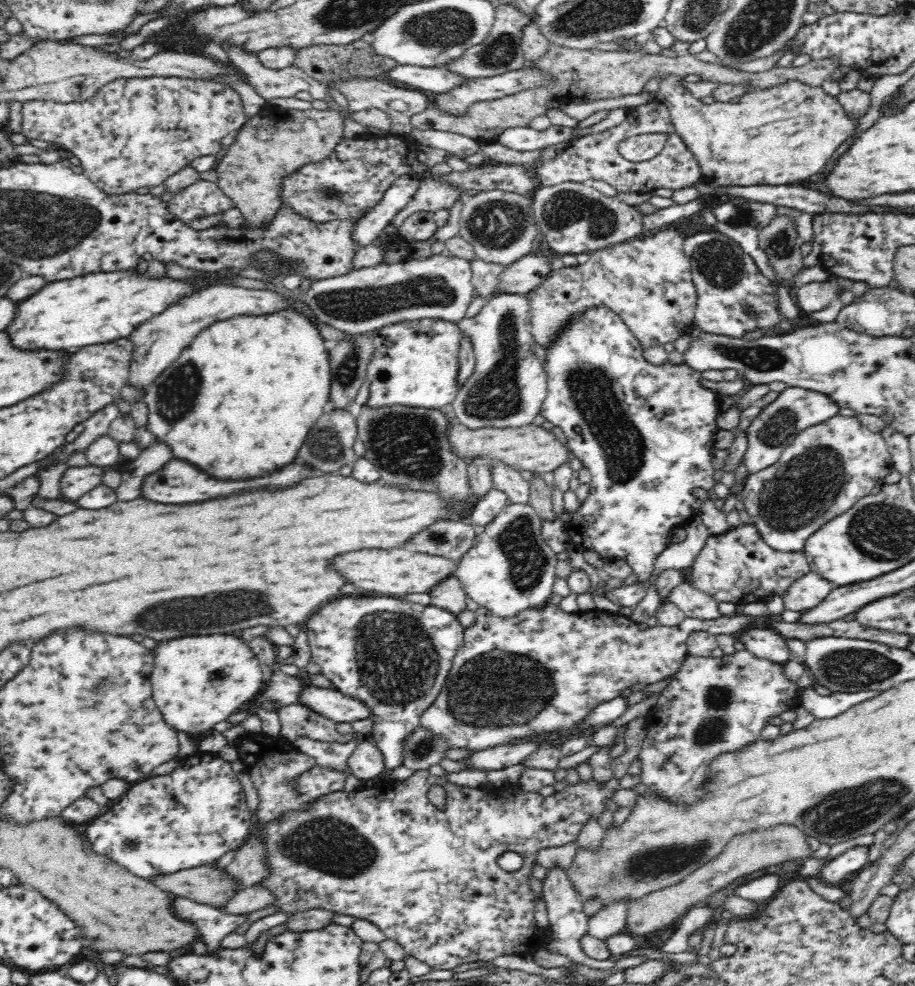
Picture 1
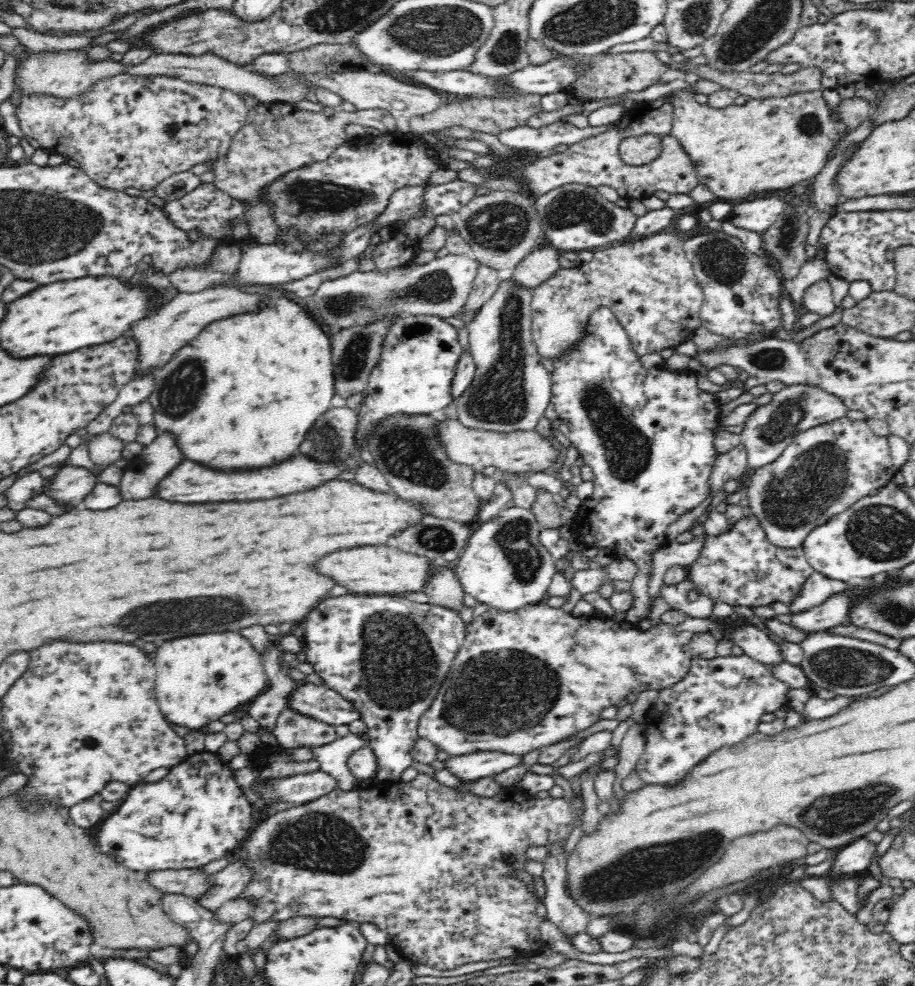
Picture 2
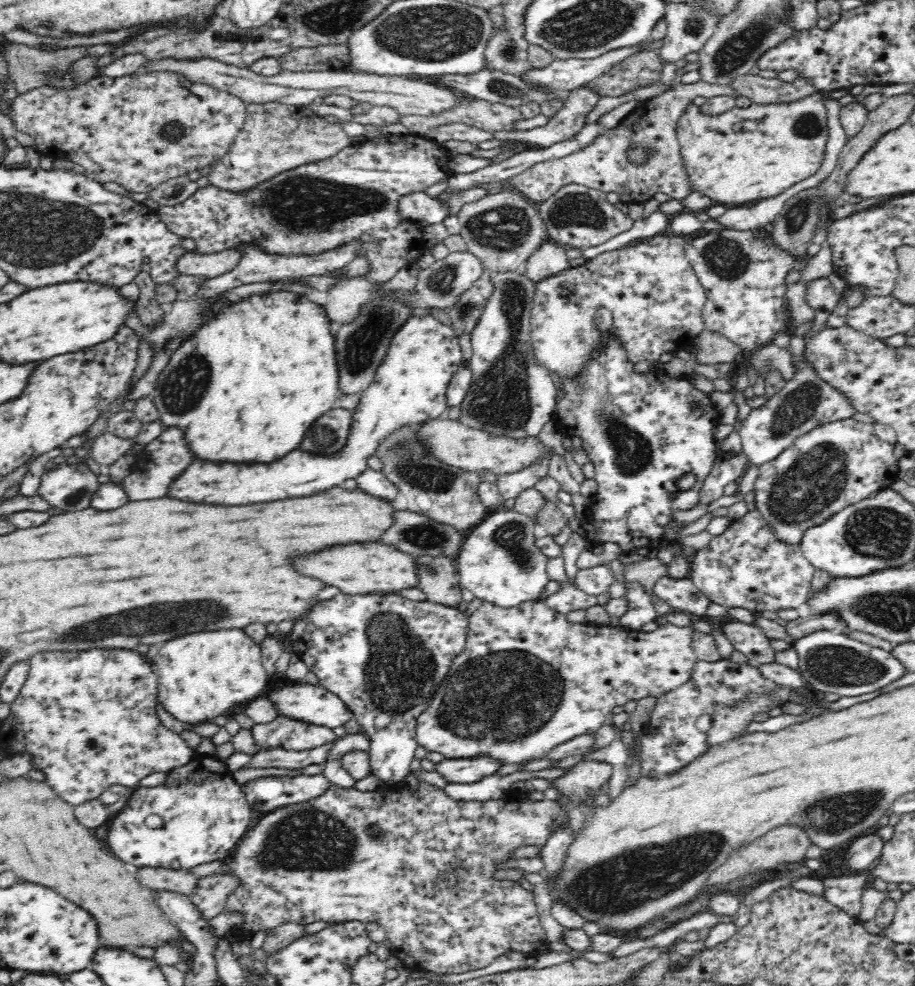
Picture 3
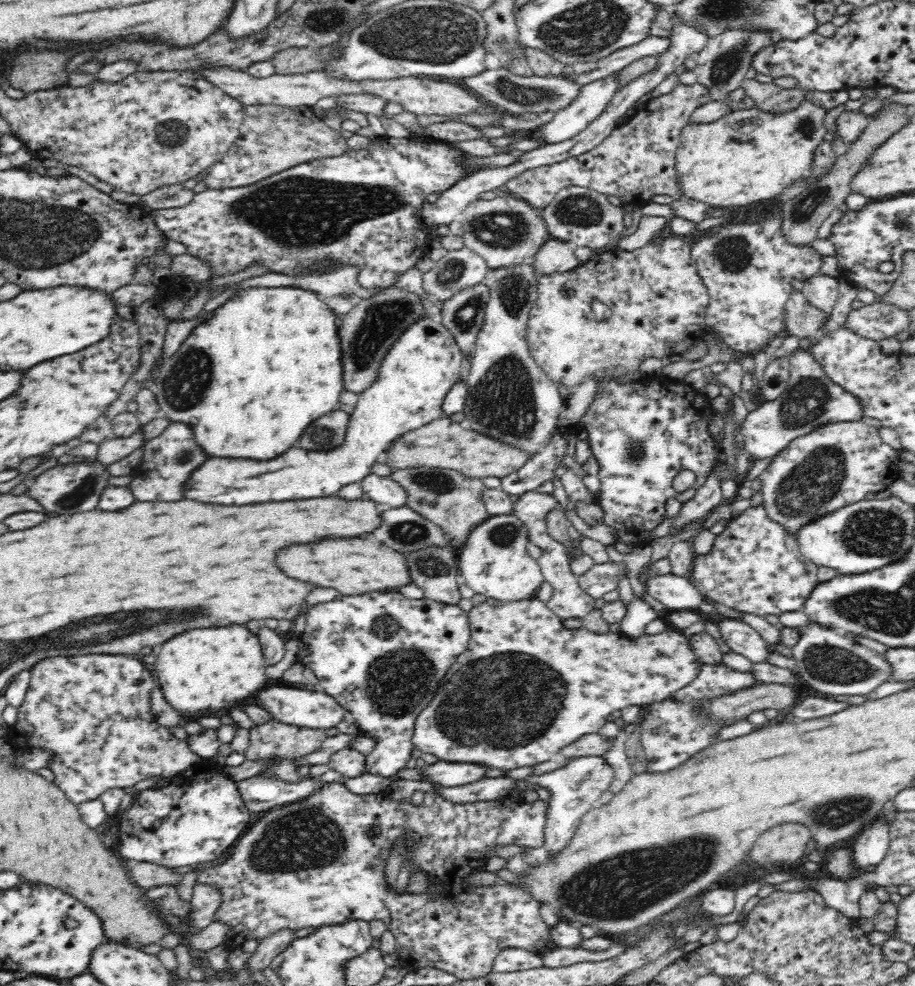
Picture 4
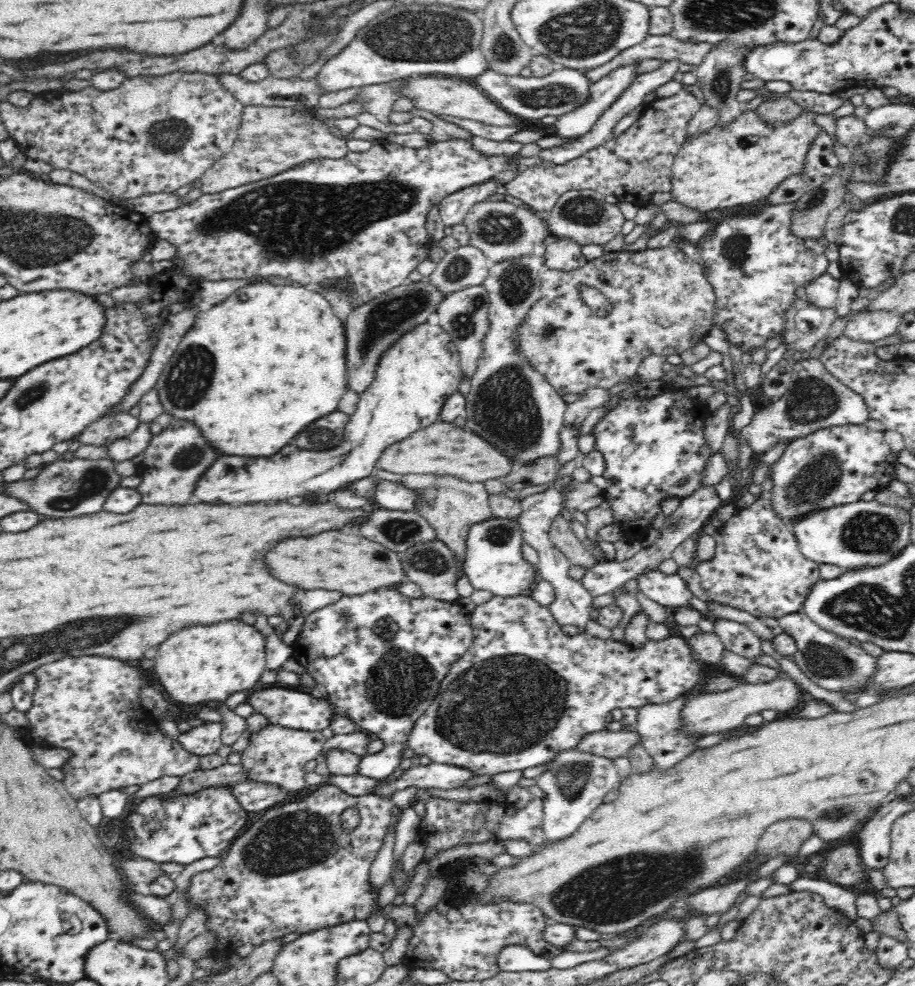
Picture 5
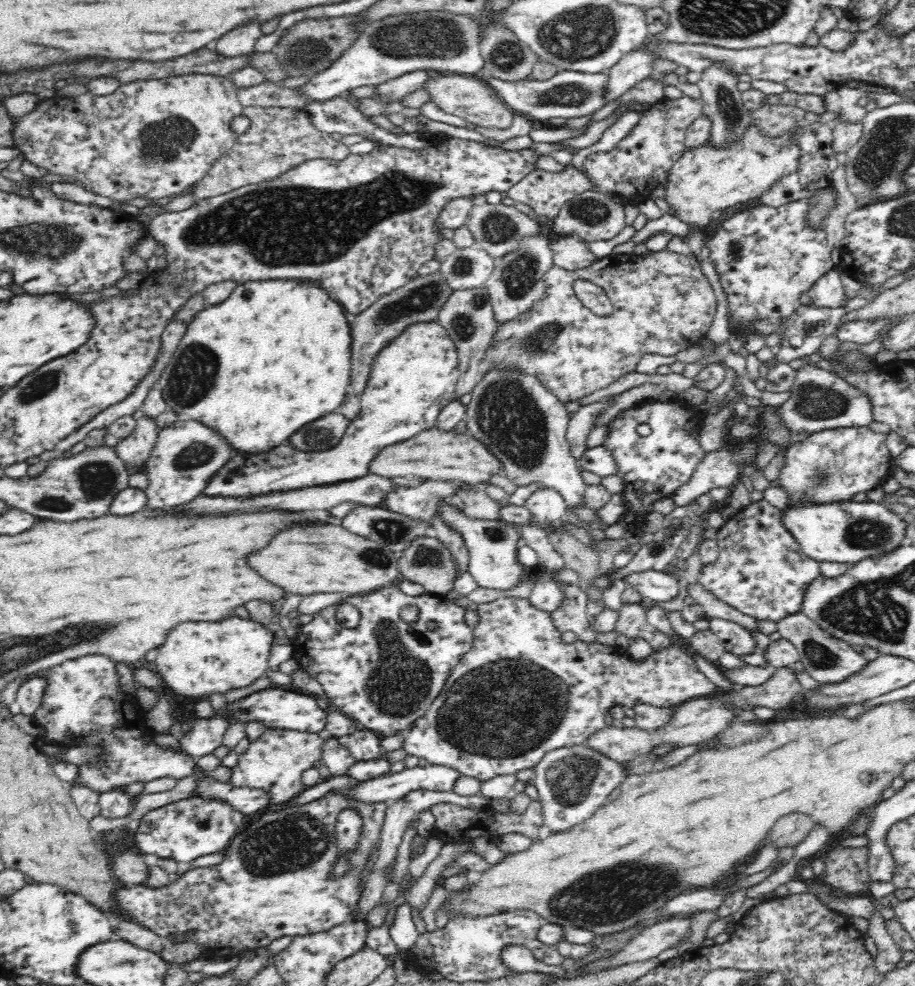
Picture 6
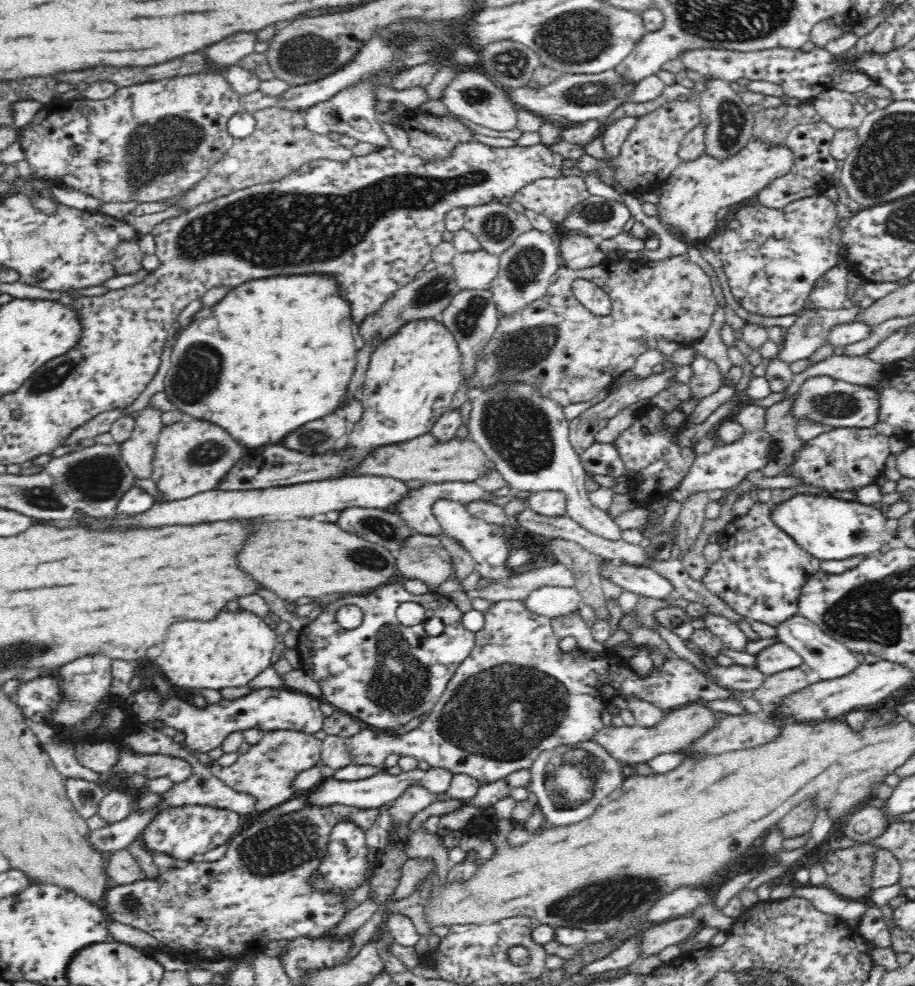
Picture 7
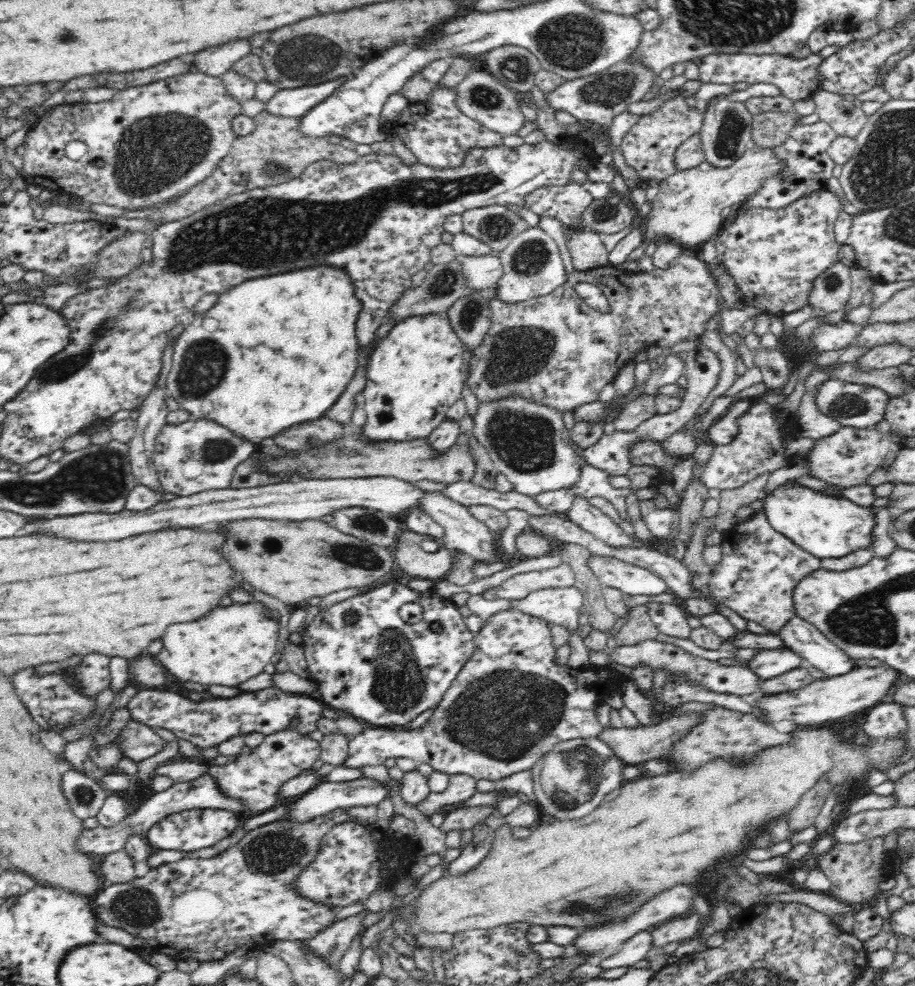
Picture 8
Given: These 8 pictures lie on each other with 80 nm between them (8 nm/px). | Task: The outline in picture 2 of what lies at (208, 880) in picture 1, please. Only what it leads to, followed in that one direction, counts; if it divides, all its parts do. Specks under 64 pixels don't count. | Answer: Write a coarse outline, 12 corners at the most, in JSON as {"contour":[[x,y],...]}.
{"contour":[[201,869],[154,870],[146,882],[168,894],[200,898],[210,890]]}

